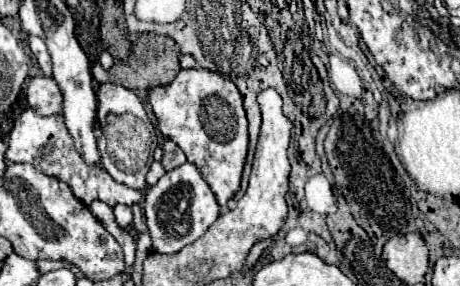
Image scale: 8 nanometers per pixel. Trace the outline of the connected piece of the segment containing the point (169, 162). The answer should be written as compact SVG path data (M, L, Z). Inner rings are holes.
M167 141L167 151L163 153L163 159L161 159L161 165L169 171L169 169L175 169L179 165L185 163L185 153L179 149L179 145L175 145L173 141Z

